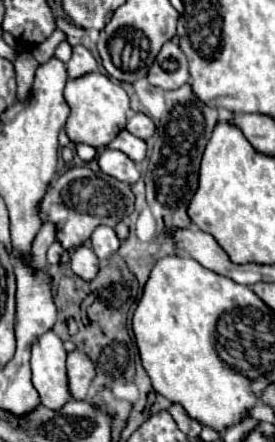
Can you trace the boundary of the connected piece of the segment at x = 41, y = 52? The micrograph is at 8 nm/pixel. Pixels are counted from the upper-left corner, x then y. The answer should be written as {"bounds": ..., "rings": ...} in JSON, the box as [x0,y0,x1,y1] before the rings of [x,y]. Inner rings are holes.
{"bounds":[32,29,66,63],"rings":[[[56,29],[42,45],[36,45],[36,47],[32,49],[32,55],[36,57],[38,63],[46,63],[48,59],[54,57],[54,49],[56,49],[62,41],[66,41],[66,35],[64,35],[60,29]]]}

